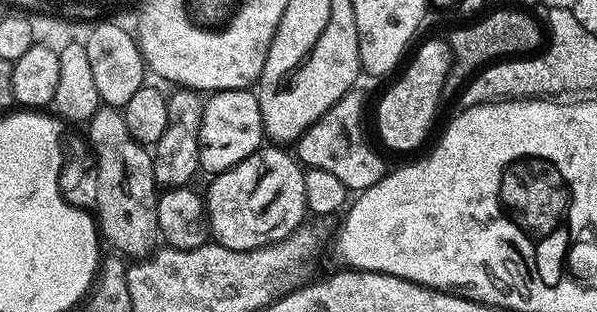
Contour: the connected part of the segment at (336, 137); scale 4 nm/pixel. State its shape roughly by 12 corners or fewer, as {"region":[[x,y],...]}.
{"region":[[348,90],[295,143],[305,167],[352,192],[378,184],[364,94]]}

